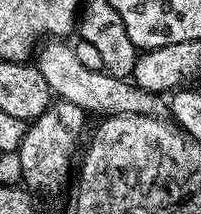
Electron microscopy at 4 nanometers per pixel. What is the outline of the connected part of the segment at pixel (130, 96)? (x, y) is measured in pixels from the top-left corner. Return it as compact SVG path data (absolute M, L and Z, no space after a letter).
M46 40L36 50L35 64L39 71L43 71L43 79L47 79L47 87L51 87L54 98L75 103L75 107L87 115L98 113L101 119L119 115L160 117L166 112L164 96L143 91L128 80L112 77L104 71L91 71L91 67L83 67L79 55L75 55L73 45L68 40Z

